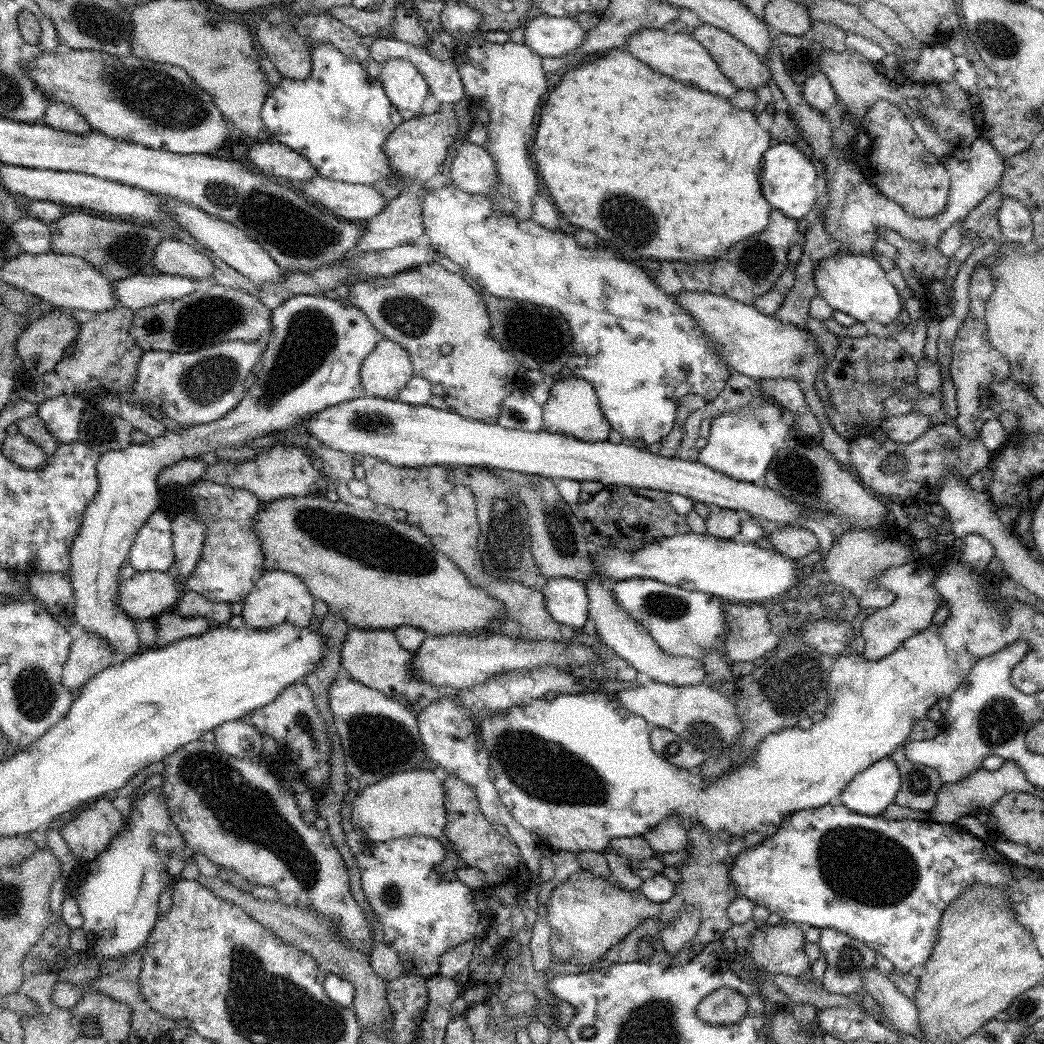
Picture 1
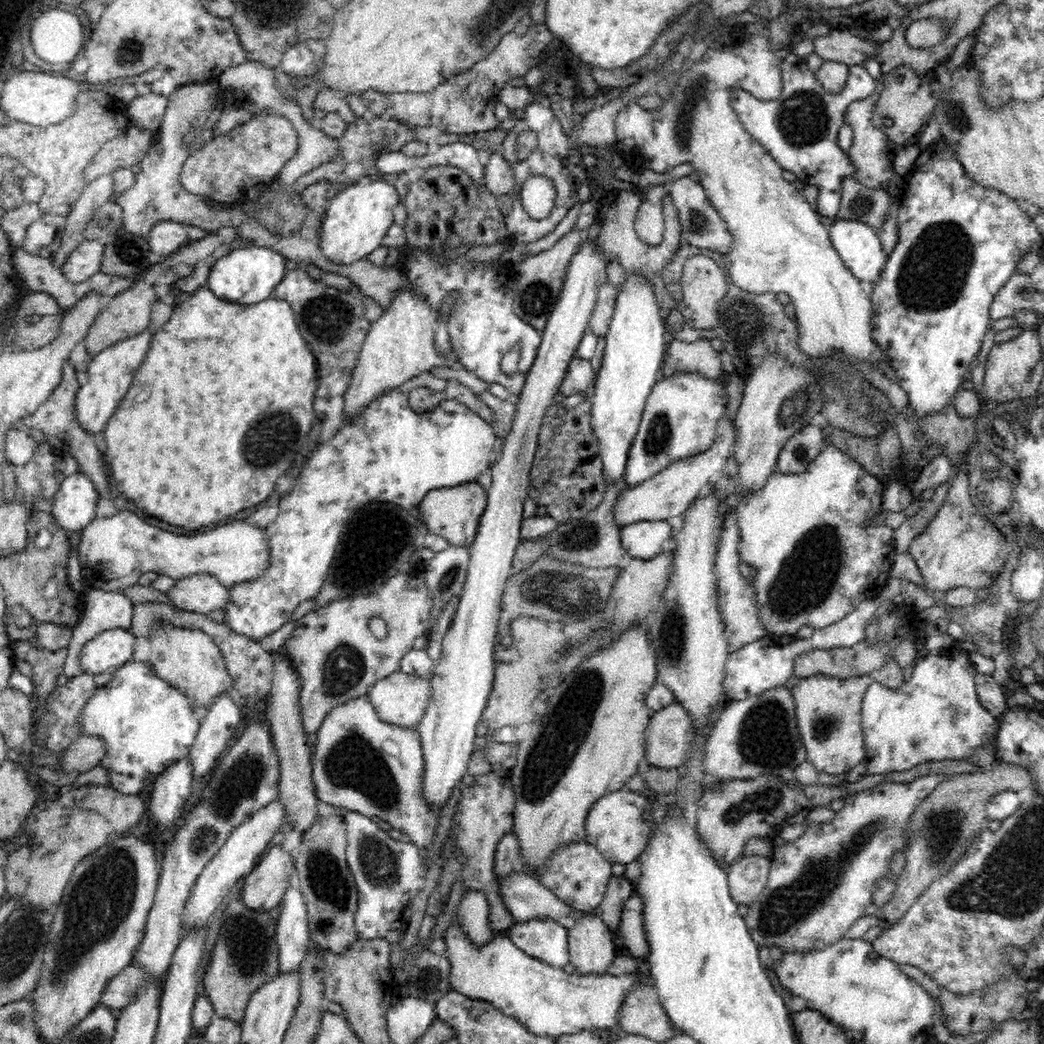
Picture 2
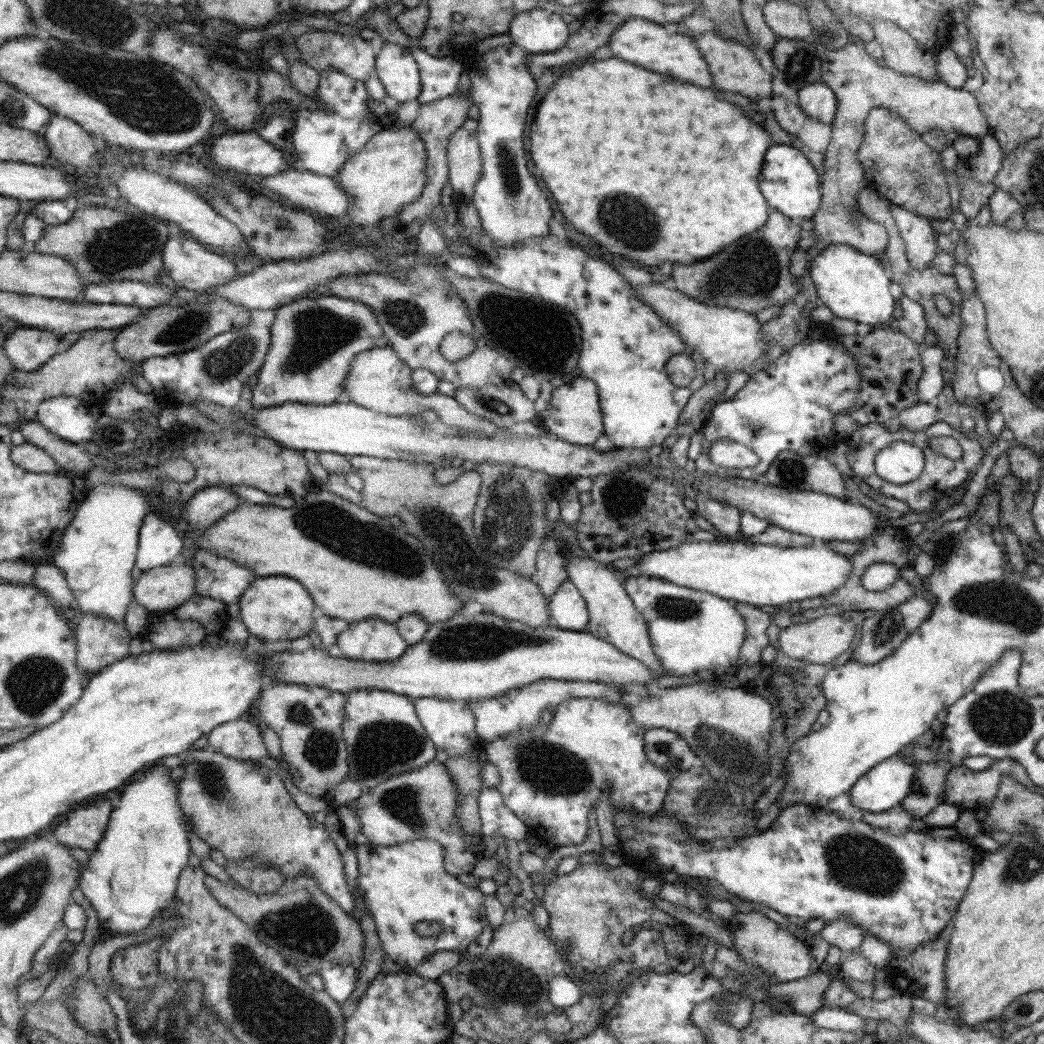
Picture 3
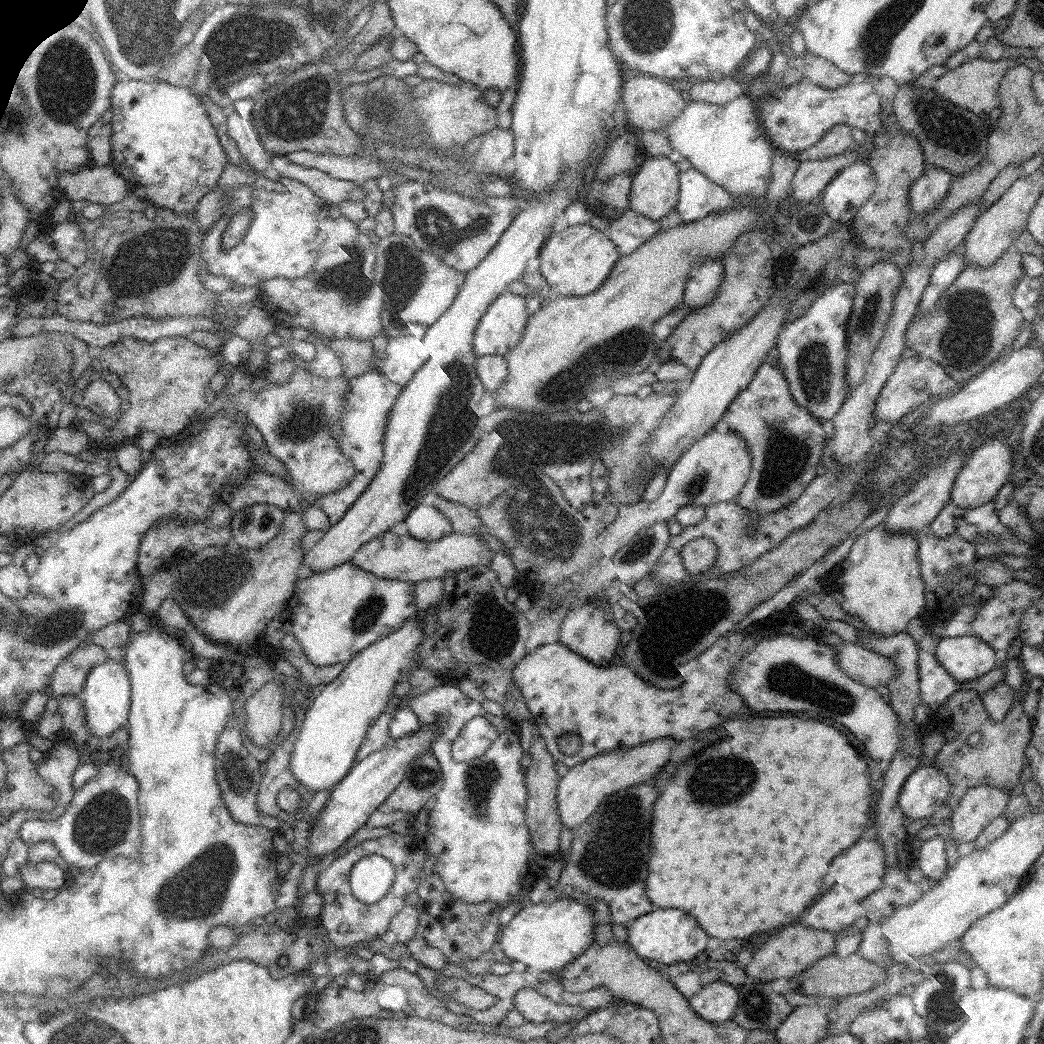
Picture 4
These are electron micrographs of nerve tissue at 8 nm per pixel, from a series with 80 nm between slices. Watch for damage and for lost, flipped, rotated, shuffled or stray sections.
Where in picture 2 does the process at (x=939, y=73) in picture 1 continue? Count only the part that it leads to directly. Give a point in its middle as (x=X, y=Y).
(x=146, y=112)

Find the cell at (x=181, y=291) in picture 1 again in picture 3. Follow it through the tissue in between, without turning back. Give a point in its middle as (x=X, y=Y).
(x=136, y=293)

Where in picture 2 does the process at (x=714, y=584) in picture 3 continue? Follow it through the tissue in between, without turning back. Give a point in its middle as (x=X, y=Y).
(x=633, y=355)

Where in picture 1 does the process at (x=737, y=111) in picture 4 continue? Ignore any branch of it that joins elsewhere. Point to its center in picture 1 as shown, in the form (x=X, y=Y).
(x=315, y=359)

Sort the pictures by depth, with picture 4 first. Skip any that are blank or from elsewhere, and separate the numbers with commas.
4, 3, 2, 1

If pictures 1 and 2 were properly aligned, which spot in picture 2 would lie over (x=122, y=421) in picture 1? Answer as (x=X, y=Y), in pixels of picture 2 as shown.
(x=418, y=963)

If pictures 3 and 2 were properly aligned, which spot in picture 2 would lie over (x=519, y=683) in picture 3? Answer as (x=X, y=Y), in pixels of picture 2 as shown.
(x=719, y=594)

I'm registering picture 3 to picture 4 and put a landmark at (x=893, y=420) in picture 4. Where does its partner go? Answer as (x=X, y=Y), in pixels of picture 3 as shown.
(x=237, y=258)

